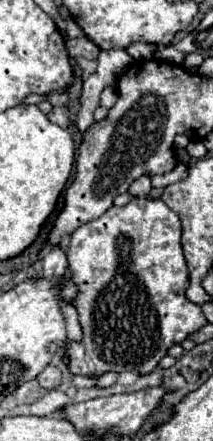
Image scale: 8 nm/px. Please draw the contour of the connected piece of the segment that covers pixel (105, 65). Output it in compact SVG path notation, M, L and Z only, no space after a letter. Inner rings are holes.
M101 50L97 58L99 66L95 74L91 74L85 84L83 84L83 94L81 94L81 110L77 114L77 128L79 132L85 132L95 120L93 112L99 106L99 94L107 86L115 86L117 78L131 66L133 58L125 50Z

